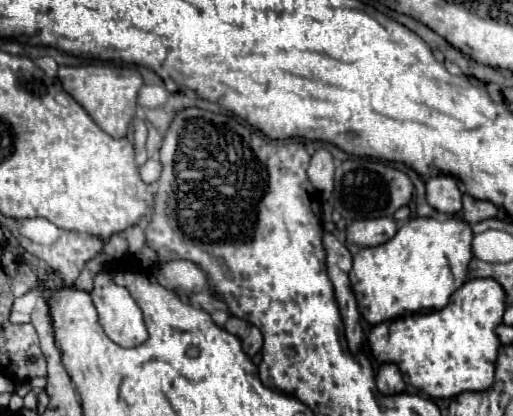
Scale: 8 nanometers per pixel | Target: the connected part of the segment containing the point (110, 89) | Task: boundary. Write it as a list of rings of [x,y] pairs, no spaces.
[[[80,65],[80,67],[60,67],[58,79],[62,87],[88,111],[100,129],[108,135],[120,139],[132,133],[132,119],[136,117],[138,91],[144,85],[142,75],[132,67],[116,65]]]

